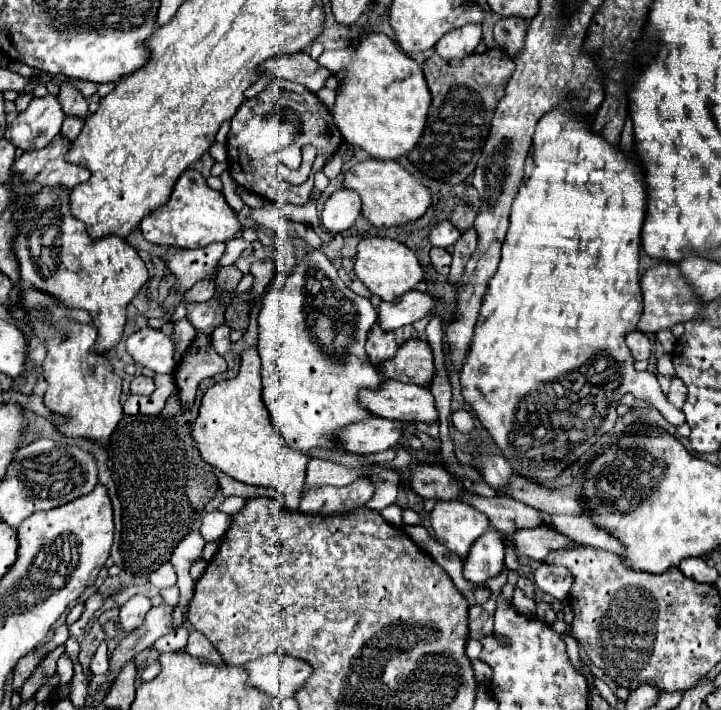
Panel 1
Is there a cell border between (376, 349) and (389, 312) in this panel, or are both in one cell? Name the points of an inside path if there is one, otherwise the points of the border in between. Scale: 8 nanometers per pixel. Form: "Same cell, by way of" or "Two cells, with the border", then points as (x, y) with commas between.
Two cells, with the border (376, 324), (379, 324), (379, 327), (382, 327), (383, 331), (392, 331), (395, 329), (406, 327), (407, 325), (413, 326)

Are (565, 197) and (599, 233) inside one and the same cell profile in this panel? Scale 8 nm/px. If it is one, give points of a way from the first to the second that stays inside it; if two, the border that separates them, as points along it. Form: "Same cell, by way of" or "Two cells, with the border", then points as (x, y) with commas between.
Same cell, by way of (597, 219)

